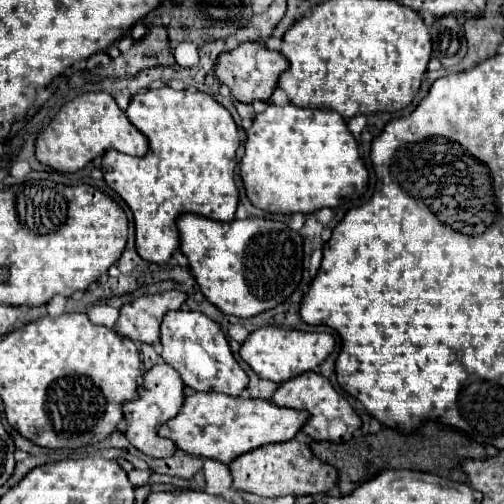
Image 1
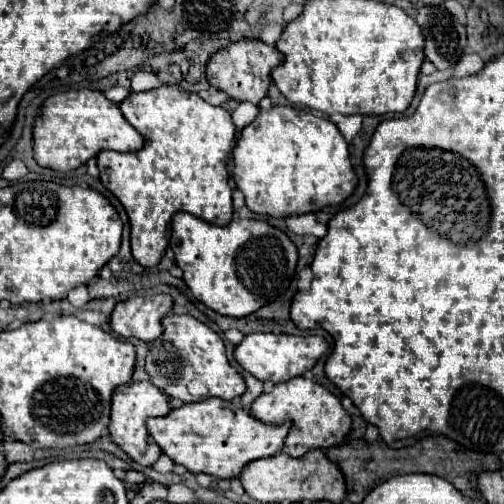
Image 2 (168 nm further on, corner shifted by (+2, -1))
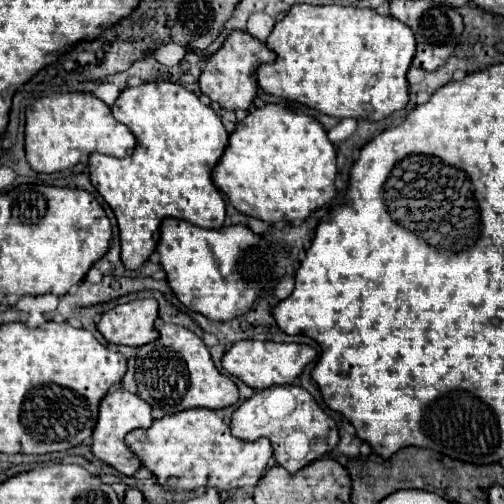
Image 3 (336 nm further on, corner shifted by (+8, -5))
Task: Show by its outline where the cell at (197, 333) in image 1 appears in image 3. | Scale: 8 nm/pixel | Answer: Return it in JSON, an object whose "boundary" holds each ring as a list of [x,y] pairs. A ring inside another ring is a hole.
{"boundary":[[[162,324],[158,332],[160,338],[140,346],[136,354],[136,388],[142,400],[164,414],[176,414],[200,406],[220,410],[238,402],[236,384],[216,370],[206,344],[196,334],[176,324]]]}

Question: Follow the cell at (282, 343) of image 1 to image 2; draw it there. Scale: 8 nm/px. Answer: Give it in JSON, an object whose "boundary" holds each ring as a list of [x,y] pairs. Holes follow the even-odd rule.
{"boundary":[[[256,332],[256,334],[244,336],[244,340],[234,350],[234,358],[254,378],[264,382],[270,380],[278,384],[278,382],[286,382],[296,376],[302,376],[306,370],[312,370],[318,358],[326,350],[328,350],[328,342],[322,336],[290,336],[290,334]]]}

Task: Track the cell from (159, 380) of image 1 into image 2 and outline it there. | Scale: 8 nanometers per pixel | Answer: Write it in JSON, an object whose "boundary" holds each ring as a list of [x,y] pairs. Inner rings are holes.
{"boundary":[[[150,380],[122,384],[112,394],[112,418],[108,426],[110,436],[132,460],[136,460],[142,466],[152,466],[160,458],[162,450],[158,448],[158,444],[154,444],[154,440],[150,440],[150,434],[146,432],[146,420],[152,416],[166,416],[168,412],[168,396],[160,388],[150,384]]]}

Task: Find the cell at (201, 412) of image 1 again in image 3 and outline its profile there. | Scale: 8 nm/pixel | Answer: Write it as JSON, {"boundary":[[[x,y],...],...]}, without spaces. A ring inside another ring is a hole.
{"boundary":[[[194,408],[194,410],[184,410],[180,414],[164,416],[160,420],[154,420],[150,428],[140,428],[132,430],[126,434],[126,444],[128,448],[140,458],[142,466],[148,468],[158,484],[168,490],[196,490],[200,486],[212,486],[216,490],[234,490],[234,488],[244,488],[244,486],[256,486],[258,480],[264,476],[268,460],[272,458],[272,444],[268,438],[260,438],[256,442],[244,442],[238,440],[230,434],[230,426],[224,424],[224,420],[214,412],[206,408]]]}

